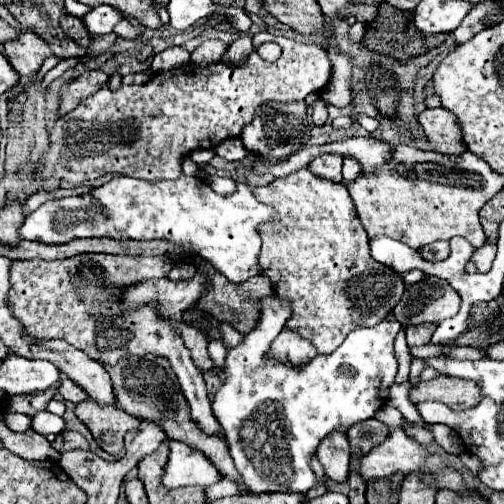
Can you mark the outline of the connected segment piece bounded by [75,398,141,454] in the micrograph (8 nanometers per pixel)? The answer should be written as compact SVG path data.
M87 398L75 406L75 416L91 430L95 442L109 454L123 450L123 436L139 426L139 418L115 408L113 404L101 406Z

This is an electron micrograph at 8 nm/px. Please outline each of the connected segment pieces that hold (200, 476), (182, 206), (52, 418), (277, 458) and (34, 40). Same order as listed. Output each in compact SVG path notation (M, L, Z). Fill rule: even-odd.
M169 442L171 454L163 474L165 488L183 488L183 486L201 486L207 488L221 480L219 472L203 454L183 446L181 442Z
M247 164L237 166L237 190L229 196L219 196L211 190L211 186L203 180L197 180L193 176L179 176L177 180L139 180L131 176L117 176L111 182L95 188L89 194L79 196L67 196L61 200L49 200L43 206L39 206L35 212L31 212L21 230L19 236L23 240L37 240L43 244L65 244L75 238L113 238L113 240L165 240L175 244L177 248L191 252L193 256L201 256L203 260L209 260L209 264L221 272L227 280L239 284L251 278L251 272L257 270L257 258L261 250L261 236L259 226L265 222L271 222L277 214L275 208L269 204L259 202L251 186L247 184L247 174L253 168Z
M41 412L41 414L33 416L31 430L39 432L41 436L47 436L47 434L59 434L59 432L65 430L65 420L63 420L61 416L55 416L55 414Z
M275 294L263 300L263 314L253 332L249 332L239 348L227 352L223 366L225 380L211 404L213 416L223 428L225 440L231 450L231 458L243 476L243 482L251 494L271 492L295 492L305 494L321 482L311 468L311 460L325 436L335 430L347 432L355 422L371 418L387 398L387 388L397 374L397 358L393 354L393 340L399 332L397 320L383 320L373 328L357 328L347 340L331 354L317 354L307 366L291 368L275 360L267 360L269 344L277 332L283 330L289 318L289 304Z
M19 34L17 42L5 42L5 56L21 76L37 74L47 52L49 44L35 34Z

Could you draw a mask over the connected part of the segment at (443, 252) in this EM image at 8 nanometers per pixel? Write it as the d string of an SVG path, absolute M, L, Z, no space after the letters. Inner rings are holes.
M433 242L433 244L427 244L419 250L419 254L423 256L423 260L429 260L429 262L441 262L449 256L449 242Z

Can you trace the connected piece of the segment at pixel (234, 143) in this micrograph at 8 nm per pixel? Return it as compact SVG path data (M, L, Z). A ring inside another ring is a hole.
M231 138L231 140L223 142L223 144L219 144L215 148L215 152L217 152L217 156L221 156L221 158L225 158L229 162L239 162L239 160L243 160L247 156L247 150L243 150L241 138Z

